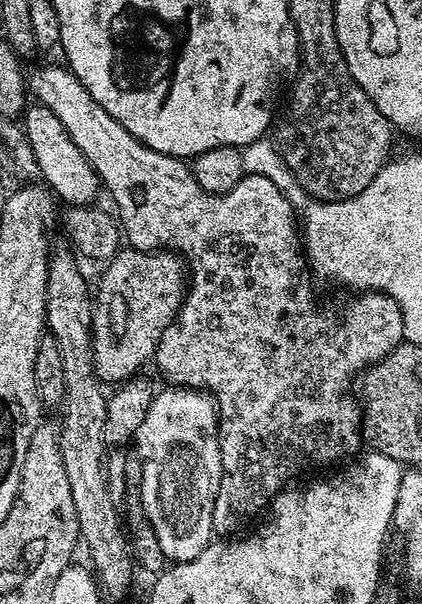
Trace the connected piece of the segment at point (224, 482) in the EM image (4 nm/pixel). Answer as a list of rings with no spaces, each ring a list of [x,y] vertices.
[[[60,65],[61,67],[41,67],[38,69],[34,75],[30,74],[27,79],[27,87],[31,92],[32,98],[33,95],[40,106],[51,109],[51,113],[55,113],[55,117],[59,117],[59,121],[63,121],[63,125],[67,129],[67,133],[71,137],[71,141],[75,141],[75,145],[79,145],[79,149],[83,153],[83,157],[87,157],[87,161],[91,166],[93,166],[93,172],[97,174],[98,180],[103,184],[104,190],[105,187],[109,190],[109,195],[113,198],[113,203],[117,206],[117,211],[115,210],[116,218],[119,220],[119,226],[123,232],[124,238],[127,240],[128,246],[130,248],[139,250],[139,251],[159,251],[162,249],[168,249],[174,253],[180,253],[186,264],[187,264],[187,290],[185,293],[185,299],[181,302],[181,309],[177,312],[177,318],[172,327],[168,327],[167,330],[163,333],[163,337],[159,341],[157,346],[157,353],[155,356],[155,364],[161,370],[161,375],[166,379],[166,384],[172,385],[174,387],[191,387],[194,391],[203,391],[213,396],[217,401],[217,410],[219,412],[219,431],[221,437],[221,464],[223,465],[223,473],[221,474],[221,491],[215,497],[215,509],[213,510],[213,530],[218,536],[229,537],[234,533],[240,532],[245,522],[256,513],[257,510],[268,508],[272,498],[277,494],[278,491],[282,490],[286,486],[285,483],[289,478],[292,477],[293,471],[297,471],[301,467],[301,459],[305,463],[333,463],[336,459],[341,459],[340,461],[348,460],[350,457],[356,456],[358,454],[357,446],[362,446],[363,443],[363,428],[361,426],[361,416],[363,414],[361,410],[360,402],[356,398],[353,399],[349,395],[345,395],[349,391],[349,386],[354,386],[355,380],[360,376],[365,370],[370,367],[373,363],[377,363],[383,357],[387,357],[387,353],[391,353],[400,343],[404,340],[405,334],[403,333],[403,313],[399,309],[399,305],[394,301],[390,295],[386,295],[384,291],[362,291],[360,293],[354,294],[353,299],[349,299],[341,307],[341,315],[336,315],[333,311],[320,311],[317,308],[317,303],[313,300],[313,283],[314,280],[311,278],[311,272],[307,266],[307,260],[303,254],[303,236],[299,230],[299,216],[296,211],[293,210],[293,206],[289,204],[289,199],[285,196],[285,192],[281,190],[280,187],[276,187],[272,181],[267,181],[267,177],[262,175],[246,175],[245,178],[239,181],[239,185],[235,185],[235,189],[231,189],[225,195],[212,195],[203,190],[199,185],[199,181],[195,181],[193,176],[192,166],[186,160],[178,159],[176,155],[164,155],[159,153],[155,149],[151,149],[145,143],[141,143],[130,131],[123,129],[123,125],[119,125],[119,121],[115,121],[115,117],[111,117],[107,113],[107,109],[103,109],[103,105],[99,105],[99,101],[95,101],[95,97],[91,97],[91,93],[87,93],[87,89],[83,85],[83,81],[79,81],[79,77],[75,77],[75,73],[69,70],[68,66]]]

